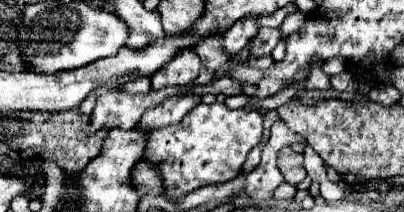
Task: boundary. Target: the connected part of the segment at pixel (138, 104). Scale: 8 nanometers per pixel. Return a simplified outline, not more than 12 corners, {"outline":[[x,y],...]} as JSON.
{"outline":[[202,67],[189,85],[147,95],[119,89],[97,97],[87,133],[133,129],[139,117],[163,97],[210,83],[216,71]]}

